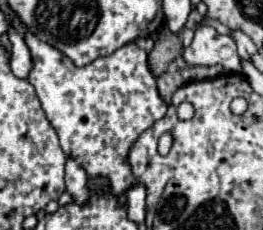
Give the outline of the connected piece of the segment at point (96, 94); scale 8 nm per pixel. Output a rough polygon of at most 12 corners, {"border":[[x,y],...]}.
{"border":[[26,27],[62,151],[116,195],[168,111],[128,43],[76,67]]}

